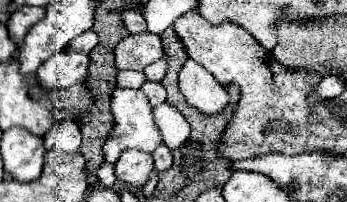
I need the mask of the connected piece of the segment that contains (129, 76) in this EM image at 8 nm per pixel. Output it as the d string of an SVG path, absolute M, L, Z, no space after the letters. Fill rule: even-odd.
M120 70L116 78L118 88L140 88L146 82L144 72L134 72L134 70Z

